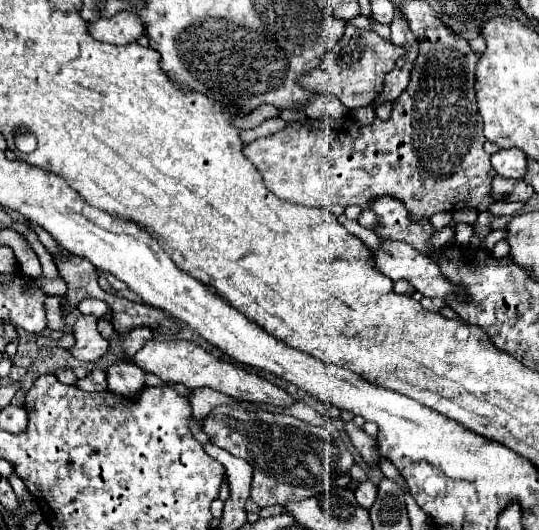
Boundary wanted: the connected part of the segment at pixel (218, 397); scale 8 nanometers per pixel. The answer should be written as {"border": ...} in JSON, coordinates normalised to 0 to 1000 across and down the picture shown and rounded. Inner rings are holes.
{"border":[[[358,734],[351,745],[347,745],[354,768],[358,768],[358,779],[365,783],[365,794],[373,798],[380,783],[388,783],[388,775],[403,764],[443,764],[447,757],[436,757],[429,749],[417,749],[414,742],[399,742],[395,734]]]}

